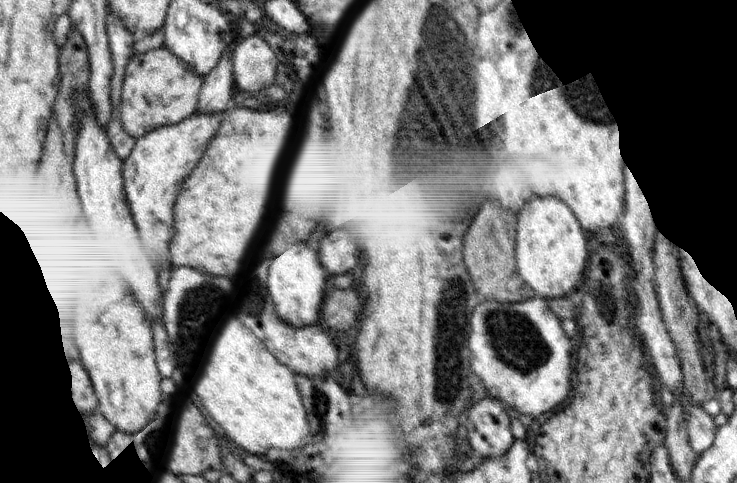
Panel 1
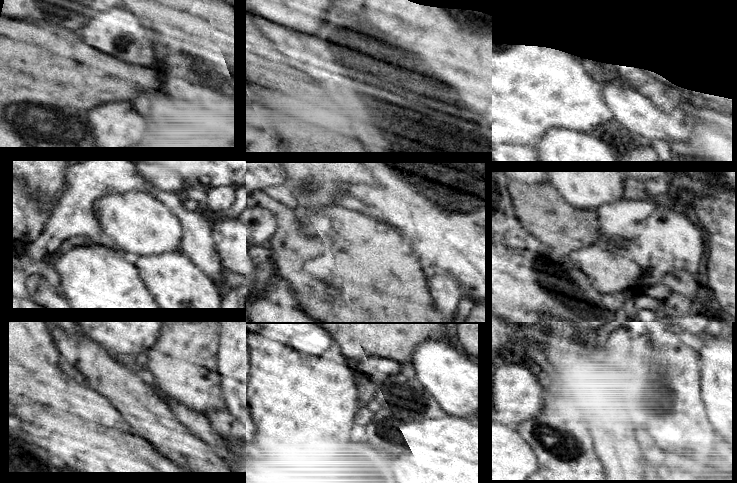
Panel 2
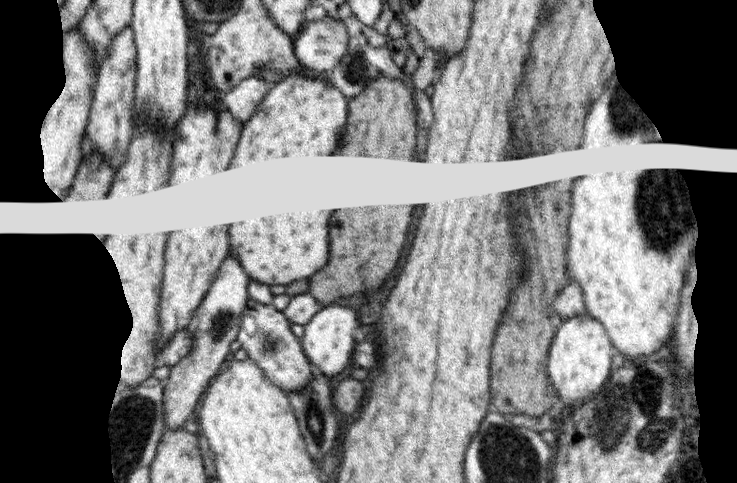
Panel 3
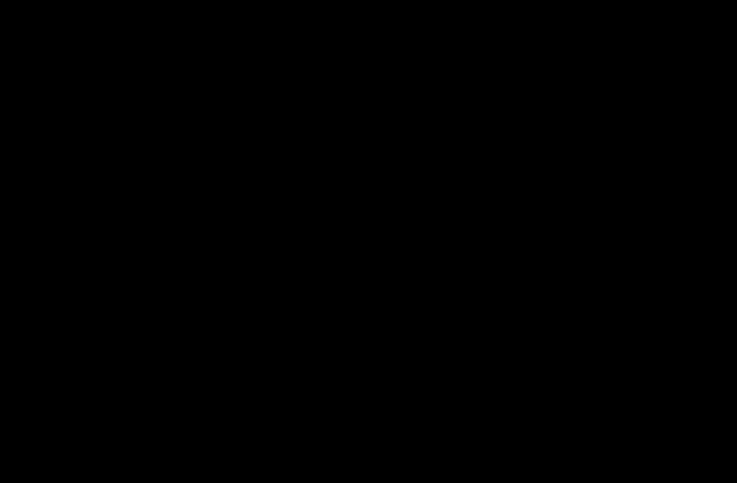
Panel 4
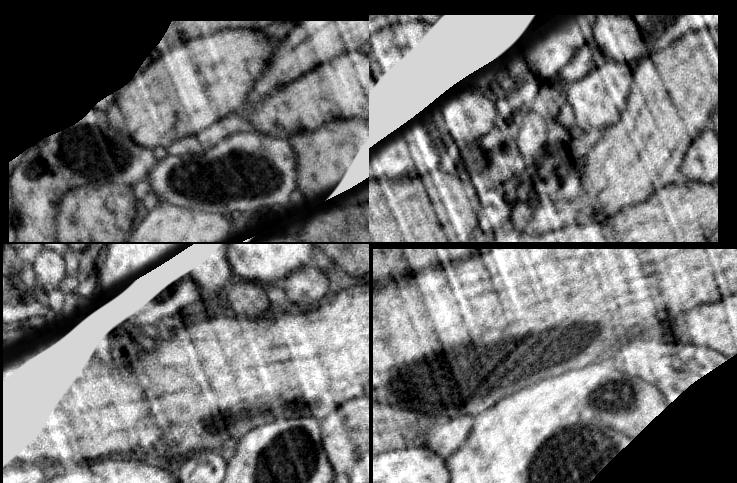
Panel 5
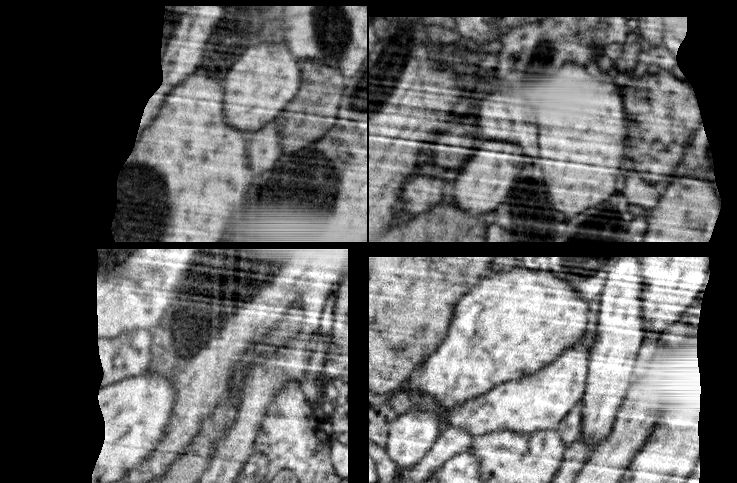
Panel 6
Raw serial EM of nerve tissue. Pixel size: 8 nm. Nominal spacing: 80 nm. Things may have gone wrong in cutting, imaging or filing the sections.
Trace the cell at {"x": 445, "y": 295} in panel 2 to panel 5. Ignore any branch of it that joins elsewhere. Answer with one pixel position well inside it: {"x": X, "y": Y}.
{"x": 303, "y": 288}

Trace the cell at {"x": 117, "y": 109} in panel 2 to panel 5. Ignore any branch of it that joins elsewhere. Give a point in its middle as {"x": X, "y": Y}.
{"x": 599, "y": 99}

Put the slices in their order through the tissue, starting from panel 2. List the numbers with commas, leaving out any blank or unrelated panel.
2, 6, 1, 5, 3

